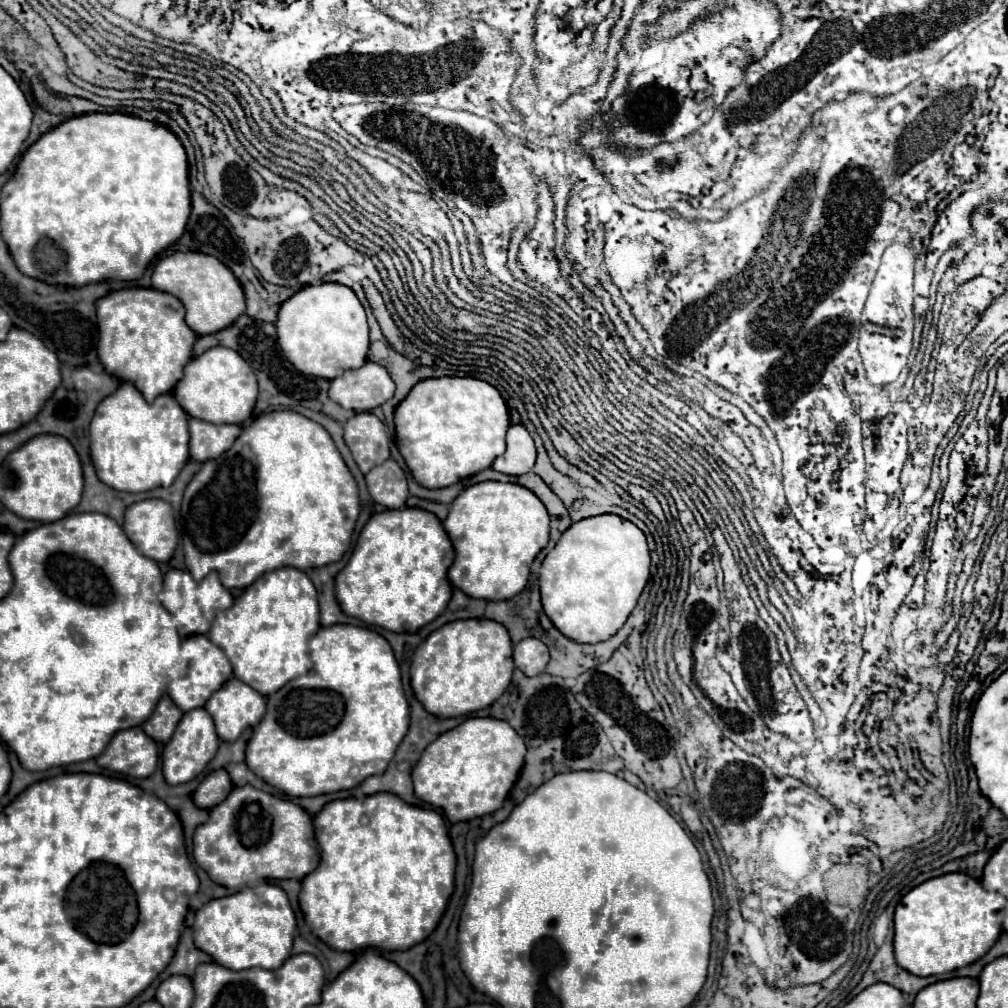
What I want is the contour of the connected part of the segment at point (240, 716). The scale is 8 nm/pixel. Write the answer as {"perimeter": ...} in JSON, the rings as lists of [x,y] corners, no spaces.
{"perimeter":[[[230,678],[204,706],[224,742],[236,742],[246,728],[254,728],[266,710],[266,698],[238,678]]]}

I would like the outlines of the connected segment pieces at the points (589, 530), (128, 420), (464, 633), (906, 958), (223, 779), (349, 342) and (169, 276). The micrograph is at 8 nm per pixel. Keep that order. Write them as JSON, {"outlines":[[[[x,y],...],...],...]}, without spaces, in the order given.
{"outlines":[[[[602,514],[574,522],[540,566],[542,608],[570,640],[596,644],[612,638],[628,620],[650,578],[646,536],[632,522]]],[[[124,382],[114,394],[104,398],[90,422],[90,454],[98,478],[114,490],[122,492],[146,492],[158,486],[170,486],[178,472],[188,462],[188,414],[172,398],[162,394],[154,402],[146,402],[144,396],[128,382]]],[[[486,618],[444,624],[416,648],[410,666],[416,698],[426,712],[438,718],[466,716],[488,708],[504,694],[512,672],[512,640],[502,624]]],[[[944,874],[916,886],[896,906],[896,962],[916,976],[934,976],[980,960],[1002,934],[1002,918],[996,914],[1004,906],[1002,894],[984,890],[968,874]]],[[[216,770],[202,780],[202,784],[192,794],[192,800],[198,808],[210,810],[212,806],[220,804],[230,794],[232,788],[234,786],[232,786],[232,780],[228,778],[228,772],[226,770]]],[[[324,282],[306,286],[296,292],[284,306],[276,320],[278,344],[286,360],[306,376],[332,380],[344,370],[360,368],[368,352],[368,322],[366,312],[356,294],[342,284]]],[[[176,252],[162,258],[152,274],[152,288],[176,296],[186,308],[186,322],[198,334],[214,334],[236,322],[246,310],[246,298],[240,282],[218,260],[200,252]]]]}

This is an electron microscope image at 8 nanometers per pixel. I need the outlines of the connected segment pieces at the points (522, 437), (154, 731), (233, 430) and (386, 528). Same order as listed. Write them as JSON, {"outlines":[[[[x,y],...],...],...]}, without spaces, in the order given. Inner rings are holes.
{"outlines":[[[[522,424],[508,428],[506,446],[508,446],[506,452],[494,460],[492,468],[510,476],[520,476],[530,472],[536,462],[536,446],[532,436]]],[[[164,696],[164,698],[158,702],[152,718],[148,718],[148,722],[144,722],[142,730],[144,730],[152,740],[156,740],[156,742],[160,742],[160,744],[166,744],[166,742],[170,740],[170,736],[174,734],[180,718],[182,718],[182,710],[180,710],[168,696]]],[[[190,418],[190,460],[206,462],[224,454],[240,436],[238,424],[210,424]]],[[[420,508],[384,510],[362,528],[350,562],[336,576],[340,608],[366,624],[390,632],[416,632],[438,618],[452,596],[446,578],[454,550],[440,520]]]]}

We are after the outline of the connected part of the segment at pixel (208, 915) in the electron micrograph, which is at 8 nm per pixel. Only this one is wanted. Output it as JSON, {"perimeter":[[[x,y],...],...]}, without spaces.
{"perimeter":[[[260,884],[204,904],[196,912],[194,944],[228,970],[276,970],[290,956],[294,930],[296,918],[286,892],[276,884]]]}

